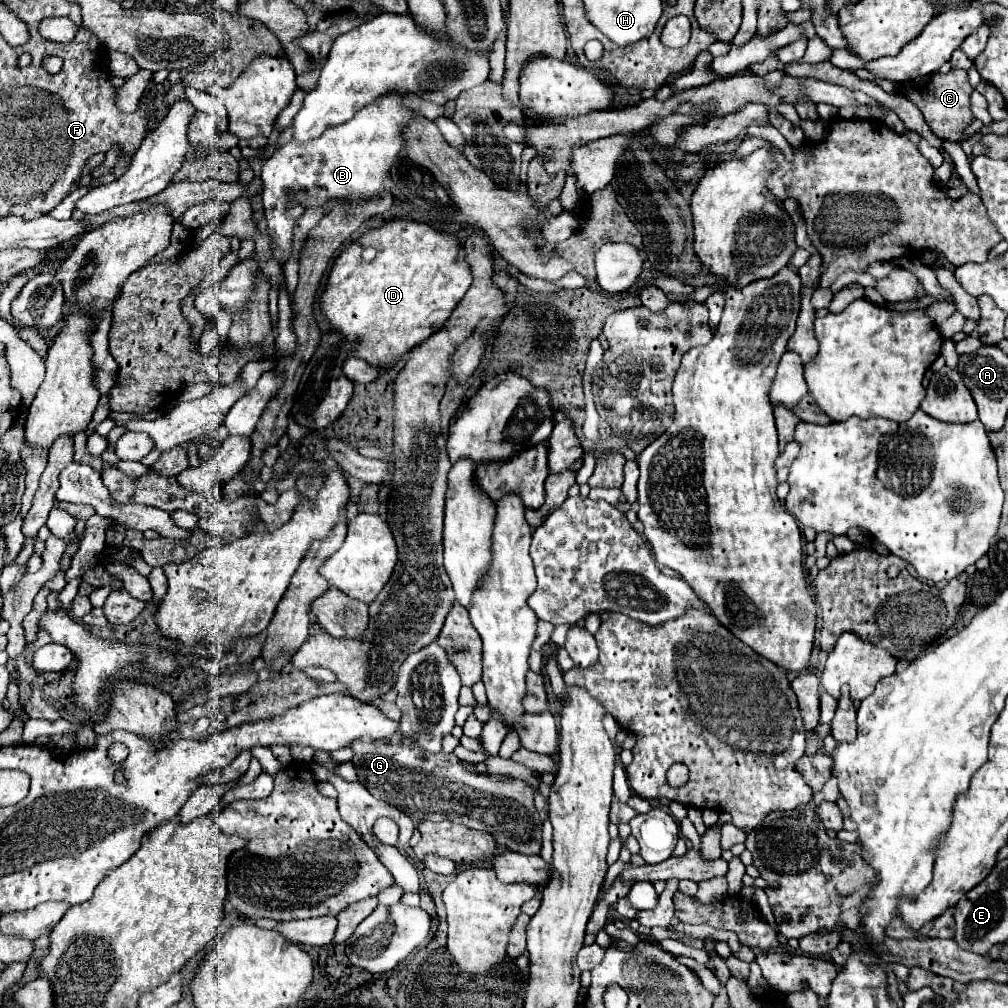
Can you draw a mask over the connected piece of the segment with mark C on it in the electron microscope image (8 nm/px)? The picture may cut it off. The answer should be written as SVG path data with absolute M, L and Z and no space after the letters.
M952 69L946 75L940 73L932 73L926 77L916 77L910 81L904 81L898 91L908 97L924 115L926 123L930 125L930 129L946 141L956 141L960 143L964 137L964 129L970 125L972 121L972 111L970 111L970 93L974 91L970 87L968 81L968 73L962 69Z

